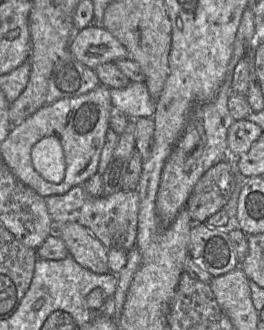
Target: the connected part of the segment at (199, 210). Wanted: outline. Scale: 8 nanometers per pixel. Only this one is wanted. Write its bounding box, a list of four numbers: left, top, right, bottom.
[186,162,235,223]

